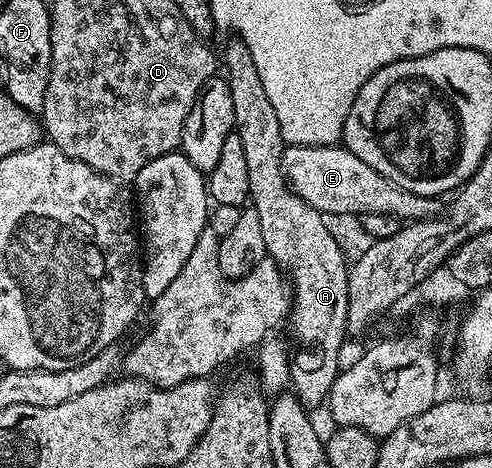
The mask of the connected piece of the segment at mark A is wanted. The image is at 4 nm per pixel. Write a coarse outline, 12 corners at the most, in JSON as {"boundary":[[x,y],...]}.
{"boundary":[[241,40],[226,50],[249,201],[292,283],[289,359],[325,403],[348,338],[348,261],[282,173],[280,120]]}

